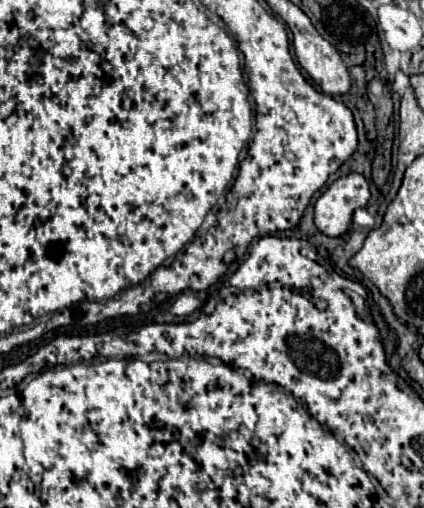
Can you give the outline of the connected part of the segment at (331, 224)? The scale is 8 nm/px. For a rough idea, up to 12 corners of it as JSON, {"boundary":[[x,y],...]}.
{"boundary":[[349,173],[315,203],[315,225],[343,235],[369,201],[367,179]]}

